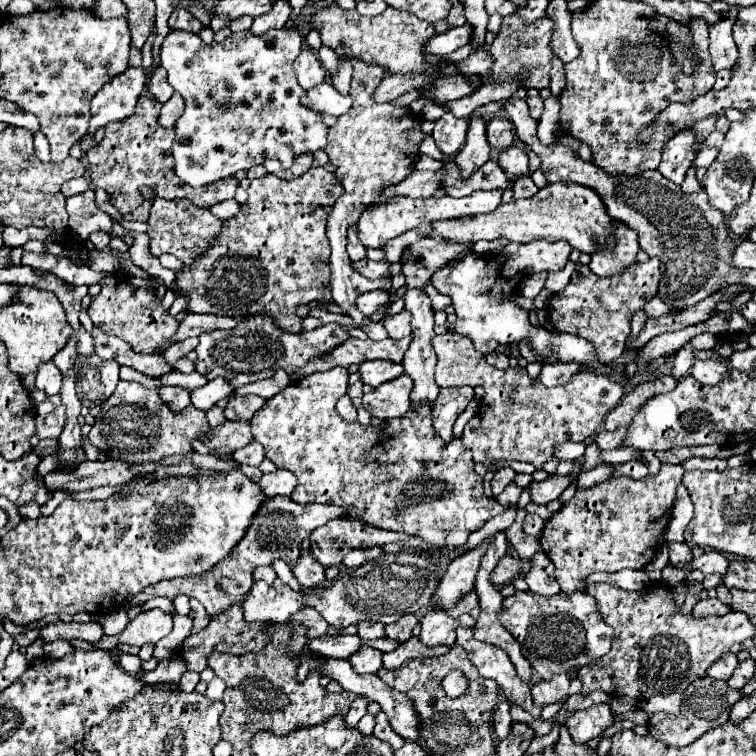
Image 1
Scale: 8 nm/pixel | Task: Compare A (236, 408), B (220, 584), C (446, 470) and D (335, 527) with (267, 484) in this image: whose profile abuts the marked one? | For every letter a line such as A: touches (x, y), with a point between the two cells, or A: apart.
A: apart
B: touches (277, 494)
C: touches (294, 477)
D: apart

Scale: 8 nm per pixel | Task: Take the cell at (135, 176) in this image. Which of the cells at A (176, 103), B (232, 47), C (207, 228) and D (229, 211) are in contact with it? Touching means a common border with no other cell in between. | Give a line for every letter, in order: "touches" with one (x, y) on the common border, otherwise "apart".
A: touches (160, 124)
B: touches (180, 178)
C: touches (184, 198)
D: touches (220, 202)

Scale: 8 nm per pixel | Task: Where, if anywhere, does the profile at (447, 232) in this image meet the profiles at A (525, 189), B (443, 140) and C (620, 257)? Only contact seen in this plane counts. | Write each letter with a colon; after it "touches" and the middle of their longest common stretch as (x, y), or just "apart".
A: touches (527, 197)
B: apart
C: touches (614, 241)

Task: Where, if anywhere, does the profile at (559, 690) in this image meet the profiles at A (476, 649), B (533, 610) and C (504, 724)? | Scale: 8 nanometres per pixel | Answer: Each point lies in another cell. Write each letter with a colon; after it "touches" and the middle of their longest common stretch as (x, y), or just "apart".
A: touches (532, 700)
B: touches (553, 676)
C: apart

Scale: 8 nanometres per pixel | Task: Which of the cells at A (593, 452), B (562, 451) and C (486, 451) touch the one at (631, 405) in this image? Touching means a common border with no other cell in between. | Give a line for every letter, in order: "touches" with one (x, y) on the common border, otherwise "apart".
A: apart
B: apart
C: touches (612, 410)

